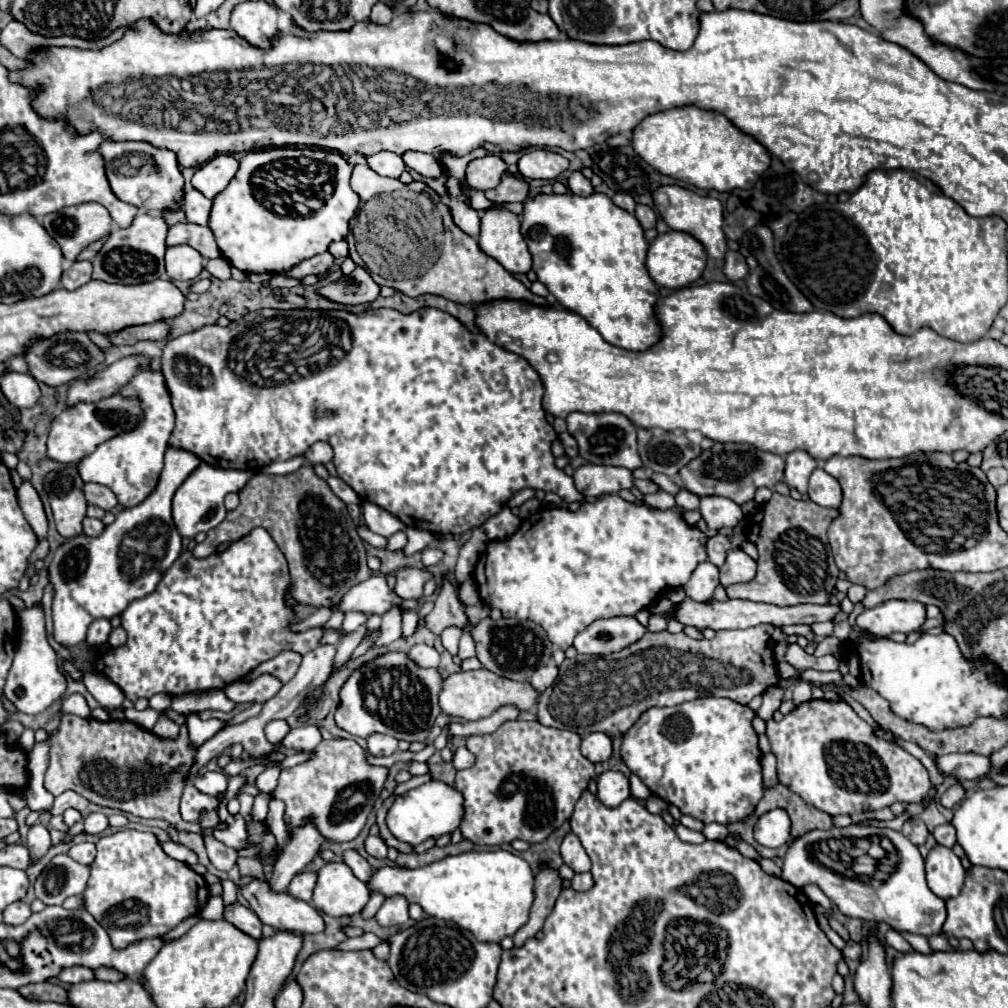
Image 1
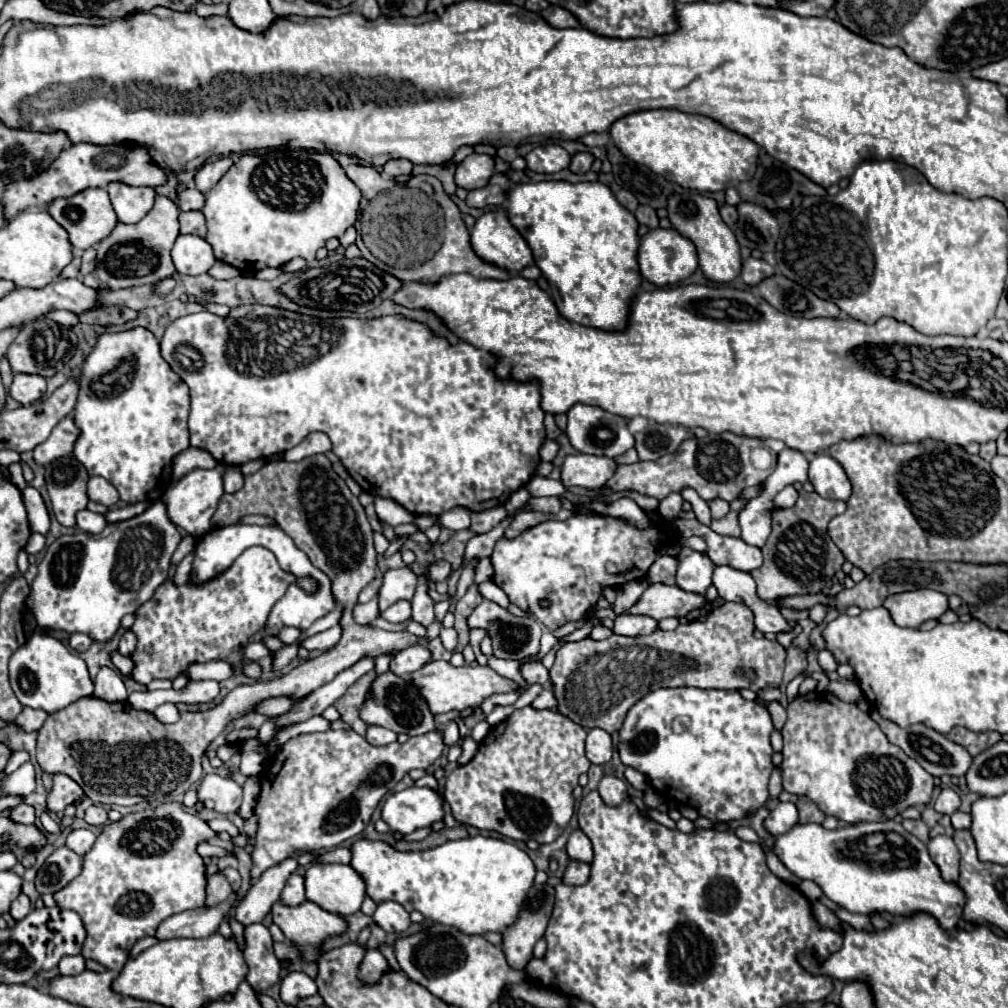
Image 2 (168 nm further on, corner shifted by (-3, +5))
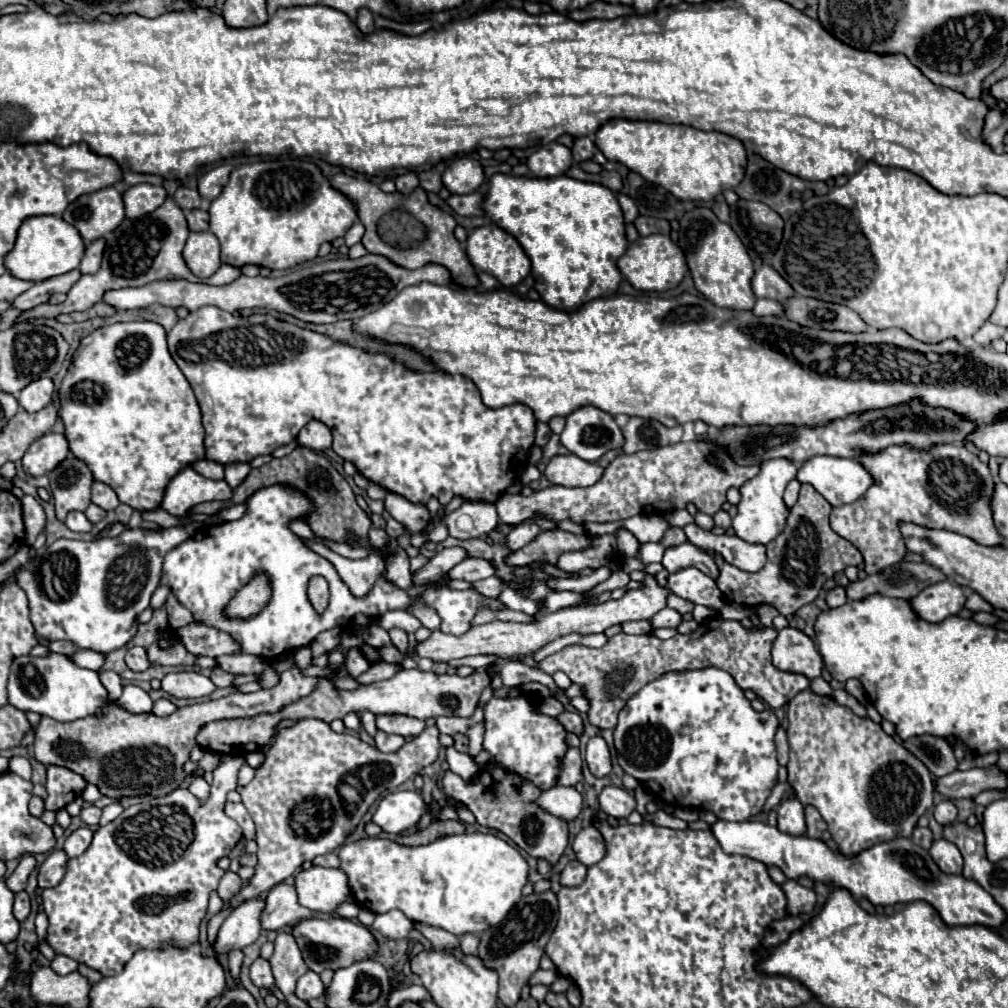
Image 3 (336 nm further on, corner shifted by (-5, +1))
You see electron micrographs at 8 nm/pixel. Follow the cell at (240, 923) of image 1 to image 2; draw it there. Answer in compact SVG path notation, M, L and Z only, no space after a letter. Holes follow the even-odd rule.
M264 924L246 926L244 936L244 960L248 964L246 980L256 992L264 992L280 978L280 960L274 956L272 936Z

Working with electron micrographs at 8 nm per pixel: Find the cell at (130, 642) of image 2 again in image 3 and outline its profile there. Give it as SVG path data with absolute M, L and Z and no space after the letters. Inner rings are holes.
M134 646L126 652L126 664L130 670L136 670L136 672L142 672L146 668L150 668L150 660L146 656L146 650L142 646Z

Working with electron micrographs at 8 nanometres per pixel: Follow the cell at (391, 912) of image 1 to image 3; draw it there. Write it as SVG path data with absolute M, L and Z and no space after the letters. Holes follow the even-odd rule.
M390 910L384 914L376 914L372 928L376 928L386 938L400 940L400 938L408 936L408 932L414 928L414 924L400 910Z

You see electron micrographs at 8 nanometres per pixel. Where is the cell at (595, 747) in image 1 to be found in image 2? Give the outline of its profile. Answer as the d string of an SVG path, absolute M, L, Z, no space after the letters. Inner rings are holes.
M600 728L588 730L586 738L586 758L592 764L606 764L612 758L612 738Z

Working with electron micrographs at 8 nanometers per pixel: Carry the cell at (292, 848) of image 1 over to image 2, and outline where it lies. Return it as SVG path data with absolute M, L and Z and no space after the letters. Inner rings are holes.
M288 858L284 862L280 862L274 868L268 868L260 880L248 890L248 894L244 896L244 900L238 904L234 918L242 924L256 924L262 922L264 916L270 912L272 904L278 902L280 892L288 880L288 876L298 868L299 864L294 858Z

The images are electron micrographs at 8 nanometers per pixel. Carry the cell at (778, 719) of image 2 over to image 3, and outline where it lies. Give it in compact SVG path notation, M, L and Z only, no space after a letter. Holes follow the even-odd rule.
M782 726L776 732L776 748L778 748L778 762L786 764L788 762L788 736Z

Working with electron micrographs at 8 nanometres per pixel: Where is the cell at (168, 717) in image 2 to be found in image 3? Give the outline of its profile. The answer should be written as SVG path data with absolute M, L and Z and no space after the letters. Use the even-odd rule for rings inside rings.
M162 698L162 700L156 700L156 702L154 702L154 710L152 710L152 712L154 712L156 716L162 716L162 718L164 718L164 716L170 716L174 710L176 710L176 706L174 706L170 700L164 700L164 698Z

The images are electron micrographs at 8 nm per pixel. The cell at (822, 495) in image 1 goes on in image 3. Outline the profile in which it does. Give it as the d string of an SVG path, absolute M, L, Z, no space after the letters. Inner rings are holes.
M814 456L802 464L796 480L814 486L832 506L858 500L872 484L872 476L852 458Z

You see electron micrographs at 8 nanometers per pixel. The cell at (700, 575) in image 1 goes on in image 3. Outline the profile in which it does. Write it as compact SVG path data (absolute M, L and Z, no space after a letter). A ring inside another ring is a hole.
M684 568L668 576L668 588L672 594L690 600L694 604L704 604L712 612L720 612L724 608L724 598L716 582L702 574L698 568Z

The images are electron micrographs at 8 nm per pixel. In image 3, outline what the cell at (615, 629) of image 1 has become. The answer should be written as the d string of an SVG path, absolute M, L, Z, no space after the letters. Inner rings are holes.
M664 608L662 612L658 612L656 616L650 618L652 630L658 630L658 628L676 628L680 622L682 622L682 616L676 610L672 610L672 608Z

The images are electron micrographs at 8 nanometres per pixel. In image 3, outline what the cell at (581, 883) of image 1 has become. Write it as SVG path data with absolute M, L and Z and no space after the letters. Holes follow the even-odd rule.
M572 860L566 864L566 868L560 874L560 884L562 886L580 886L586 878L586 866L580 864L578 860Z

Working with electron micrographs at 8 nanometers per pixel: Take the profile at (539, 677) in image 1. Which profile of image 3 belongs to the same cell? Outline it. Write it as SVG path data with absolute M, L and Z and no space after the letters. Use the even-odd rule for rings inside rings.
M504 662L500 678L502 678L502 686L506 686L506 688L520 686L520 684L526 684L526 682L540 682L540 684L548 686L550 692L558 690L558 686L554 684L550 674L542 672L534 664L526 664L526 662Z

